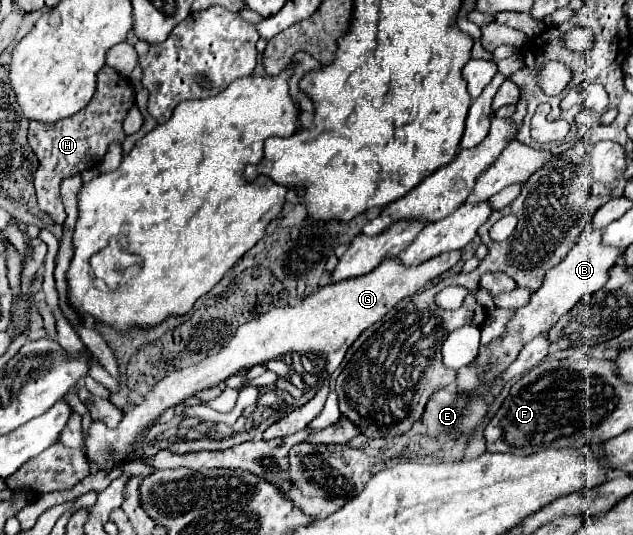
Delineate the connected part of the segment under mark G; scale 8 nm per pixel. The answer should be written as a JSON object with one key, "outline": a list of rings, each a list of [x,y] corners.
{"outline":[[[453,251],[453,253],[443,253],[439,257],[433,257],[433,259],[427,259],[425,263],[419,263],[419,265],[413,265],[413,267],[405,267],[405,263],[399,263],[399,257],[393,257],[393,259],[385,259],[381,261],[381,267],[375,267],[369,275],[361,275],[357,279],[345,279],[345,283],[329,283],[329,285],[323,285],[317,293],[311,293],[307,295],[299,305],[295,307],[273,307],[269,309],[265,315],[241,325],[237,331],[235,331],[235,337],[231,339],[229,345],[225,345],[217,355],[213,357],[207,357],[205,361],[197,363],[197,365],[191,365],[191,367],[185,367],[185,369],[179,369],[179,371],[173,371],[169,375],[165,375],[161,379],[161,383],[157,383],[153,387],[153,391],[149,391],[143,401],[135,407],[129,407],[123,415],[123,421],[117,425],[117,429],[109,429],[105,427],[103,423],[95,421],[87,433],[87,439],[85,439],[85,455],[91,463],[95,463],[99,469],[105,469],[109,471],[113,467],[115,461],[125,461],[131,457],[135,460],[137,457],[145,457],[145,455],[139,455],[137,451],[127,452],[125,447],[127,447],[127,437],[129,437],[129,445],[133,447],[133,441],[137,443],[137,437],[143,435],[143,431],[147,431],[161,415],[165,409],[169,407],[177,407],[181,405],[187,397],[191,395],[197,395],[199,391],[203,389],[209,389],[209,387],[215,387],[223,381],[227,381],[231,375],[239,373],[241,369],[251,369],[253,365],[259,365],[259,363],[267,363],[269,359],[283,359],[285,355],[289,353],[299,353],[299,355],[321,355],[325,357],[327,361],[327,373],[331,375],[339,363],[343,361],[347,349],[355,343],[355,339],[367,329],[371,327],[373,323],[377,323],[391,307],[395,307],[401,299],[413,295],[415,291],[419,291],[425,283],[437,279],[439,275],[443,275],[447,269],[451,269],[459,259],[461,259],[463,251]]]}

